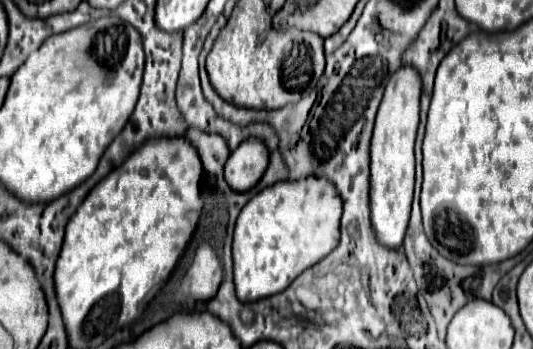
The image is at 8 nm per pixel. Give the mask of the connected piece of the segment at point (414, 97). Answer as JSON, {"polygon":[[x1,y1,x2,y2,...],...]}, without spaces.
{"polygon":[[404,66,388,80,382,104,378,108,372,146,370,146,370,210,376,238,386,248,400,248,410,220,414,194,414,140,420,124,422,80,414,68]]}

